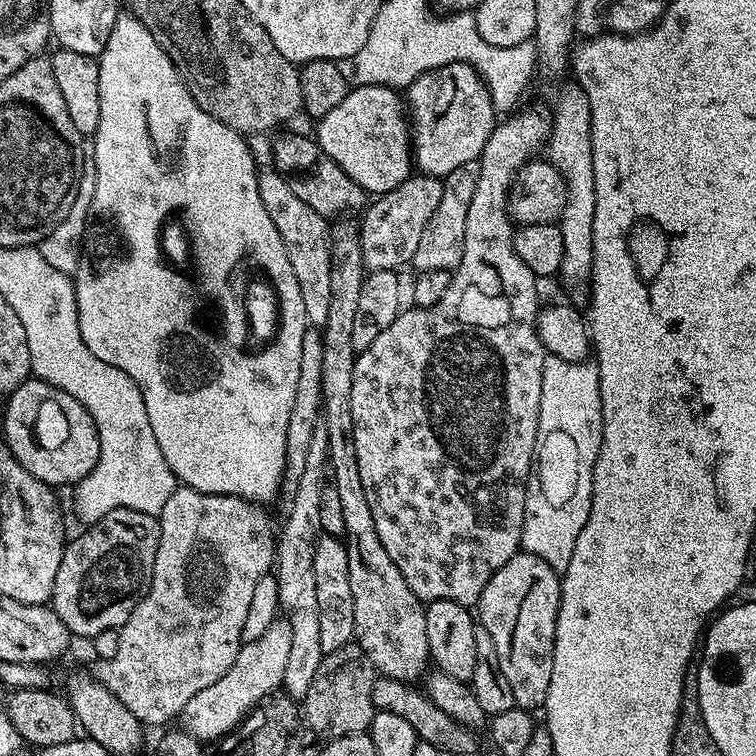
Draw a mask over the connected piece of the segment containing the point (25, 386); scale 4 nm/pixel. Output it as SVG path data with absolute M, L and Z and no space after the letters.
M29 378L6 397L4 436L12 457L49 486L75 486L96 468L100 457L100 439L94 418L70 394L50 386L45 380Z

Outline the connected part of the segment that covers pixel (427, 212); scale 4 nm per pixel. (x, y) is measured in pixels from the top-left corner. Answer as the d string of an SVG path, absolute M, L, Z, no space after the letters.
M413 174L394 186L394 190L379 193L363 209L360 217L364 217L358 220L358 231L364 267L368 272L395 272L403 269L403 264L411 265L414 250L418 250L418 242L422 238L422 229L426 227L426 222L430 222L438 202L442 202L443 193L444 182L441 177Z

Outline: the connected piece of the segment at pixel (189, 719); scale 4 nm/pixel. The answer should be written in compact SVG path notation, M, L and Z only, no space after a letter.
M277 618L258 638L249 644L241 643L238 658L234 658L234 666L214 682L214 686L206 686L206 690L198 690L190 702L180 711L178 720L183 731L189 732L201 742L215 742L222 736L233 732L244 717L266 697L271 696L283 685L286 674L286 661L290 659L290 626L287 620Z

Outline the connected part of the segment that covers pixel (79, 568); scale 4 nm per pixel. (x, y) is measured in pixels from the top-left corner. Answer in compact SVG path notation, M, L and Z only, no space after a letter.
M119 508L83 531L77 540L67 541L58 578L54 578L50 607L73 637L93 638L104 630L120 629L147 594L154 554L158 554L160 525L155 516Z

